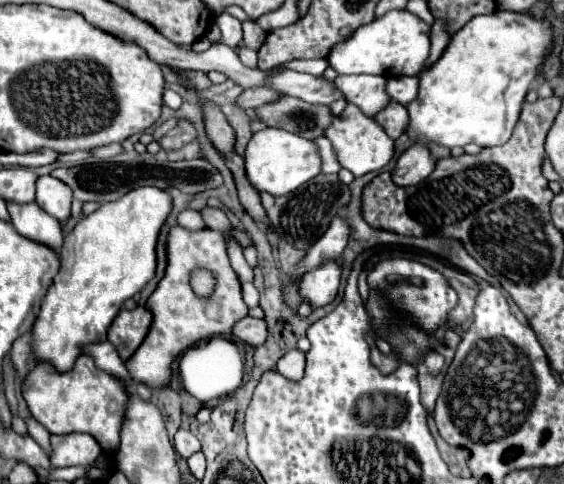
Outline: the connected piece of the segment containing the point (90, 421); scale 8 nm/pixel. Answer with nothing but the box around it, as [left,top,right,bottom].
[22,354,126,454]

